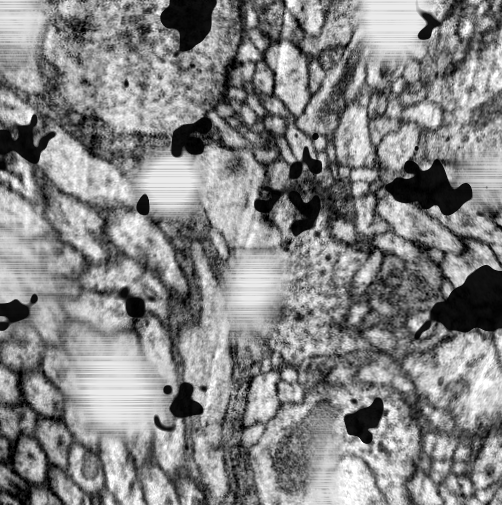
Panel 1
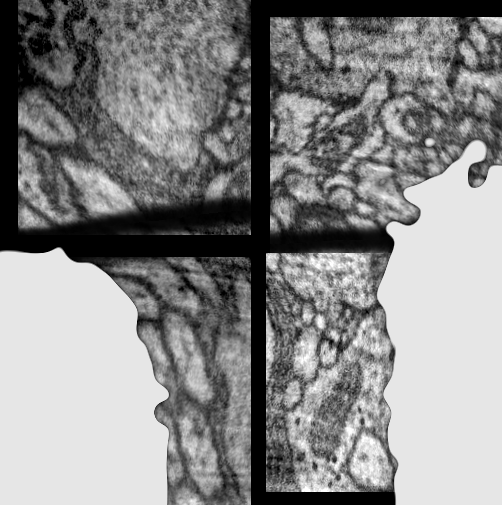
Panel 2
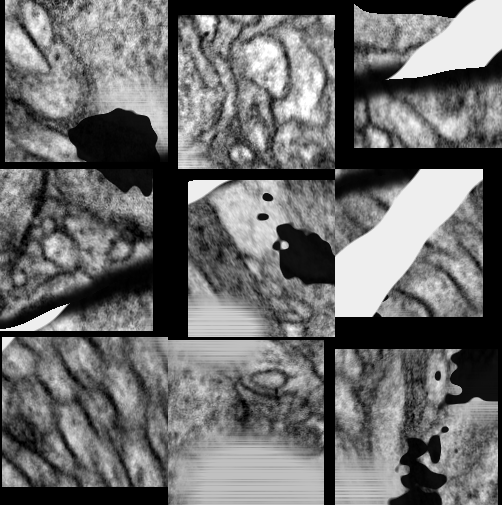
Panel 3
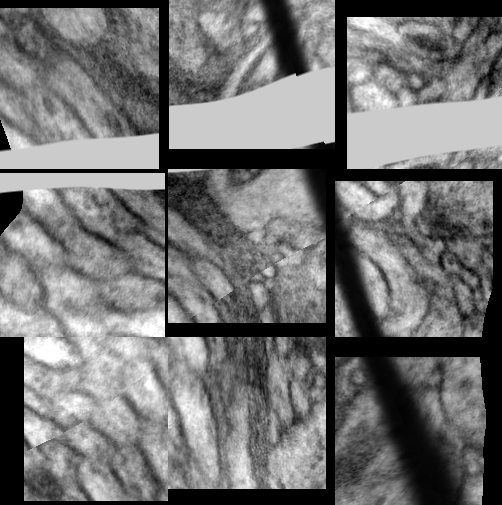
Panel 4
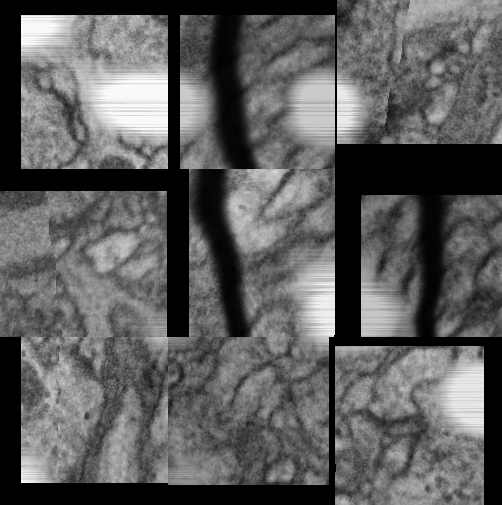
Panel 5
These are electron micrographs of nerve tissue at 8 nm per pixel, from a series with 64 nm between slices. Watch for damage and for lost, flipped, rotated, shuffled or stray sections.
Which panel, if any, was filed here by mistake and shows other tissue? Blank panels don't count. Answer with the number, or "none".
none

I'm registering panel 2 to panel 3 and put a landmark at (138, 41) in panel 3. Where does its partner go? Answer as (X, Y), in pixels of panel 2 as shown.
(154, 23)

